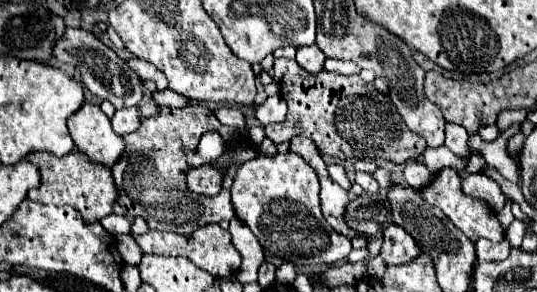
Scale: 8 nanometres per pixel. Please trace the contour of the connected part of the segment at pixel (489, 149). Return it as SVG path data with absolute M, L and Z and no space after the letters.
M513 123L509 129L505 129L495 141L483 141L479 135L471 135L467 141L467 147L471 149L471 153L481 153L487 167L497 169L505 179L513 181L519 185L521 175L517 171L517 165L513 159L509 159L507 155L507 141L521 131L521 123Z

